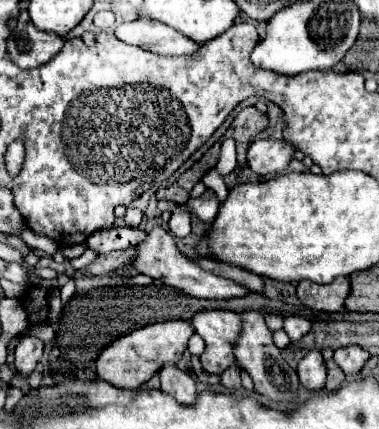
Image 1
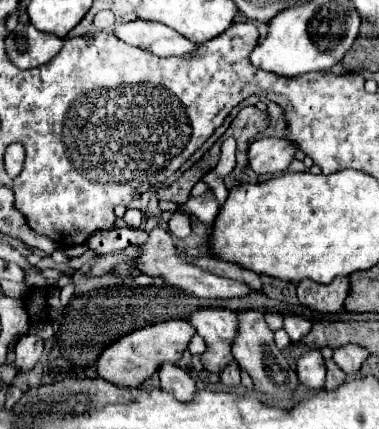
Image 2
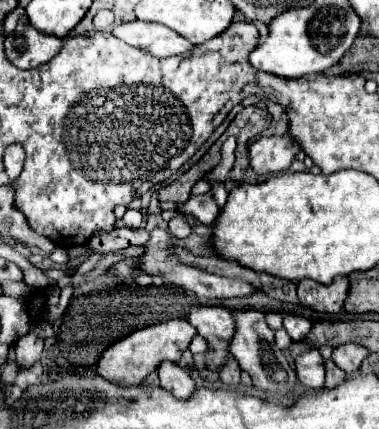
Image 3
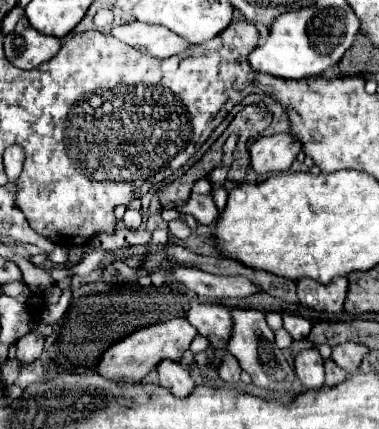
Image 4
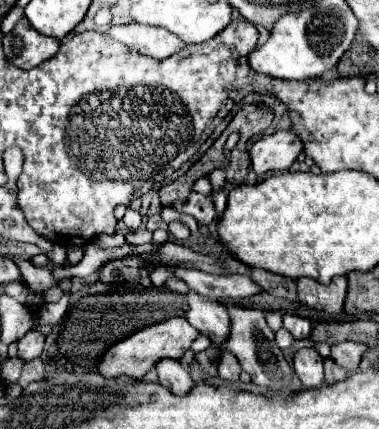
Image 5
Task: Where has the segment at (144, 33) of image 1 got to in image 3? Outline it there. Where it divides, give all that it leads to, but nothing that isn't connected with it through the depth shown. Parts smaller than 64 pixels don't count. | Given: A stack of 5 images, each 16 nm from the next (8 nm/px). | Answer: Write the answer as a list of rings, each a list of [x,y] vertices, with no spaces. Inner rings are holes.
[[[136,20],[116,26],[112,34],[134,48],[140,48],[142,52],[150,52],[156,58],[176,56],[192,48],[188,40],[162,24],[146,24]]]

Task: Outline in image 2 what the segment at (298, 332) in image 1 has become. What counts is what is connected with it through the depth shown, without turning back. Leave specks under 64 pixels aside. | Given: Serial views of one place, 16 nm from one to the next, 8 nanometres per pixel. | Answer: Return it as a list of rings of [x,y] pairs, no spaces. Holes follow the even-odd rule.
[[[284,316],[284,330],[292,338],[292,342],[302,340],[310,332],[310,328],[310,320],[304,320],[302,316]]]

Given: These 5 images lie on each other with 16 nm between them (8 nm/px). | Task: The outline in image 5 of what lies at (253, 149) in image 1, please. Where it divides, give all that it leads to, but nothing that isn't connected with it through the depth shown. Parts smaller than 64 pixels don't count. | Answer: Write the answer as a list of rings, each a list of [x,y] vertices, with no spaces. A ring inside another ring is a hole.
[[[292,128],[262,136],[250,150],[252,168],[256,174],[264,174],[270,170],[288,170],[298,154],[304,150],[302,146],[302,140]]]

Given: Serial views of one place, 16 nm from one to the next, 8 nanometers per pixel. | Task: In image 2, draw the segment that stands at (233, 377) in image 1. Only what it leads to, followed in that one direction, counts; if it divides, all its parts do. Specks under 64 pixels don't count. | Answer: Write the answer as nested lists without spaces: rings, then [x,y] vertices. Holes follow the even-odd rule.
[[[232,360],[222,372],[220,372],[220,380],[226,386],[238,386],[240,384],[240,366],[236,364],[236,360]]]

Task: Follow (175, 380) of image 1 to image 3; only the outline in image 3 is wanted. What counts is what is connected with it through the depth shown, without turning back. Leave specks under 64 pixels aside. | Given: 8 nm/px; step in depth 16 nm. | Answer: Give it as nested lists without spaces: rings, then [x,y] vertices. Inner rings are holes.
[[[162,362],[158,366],[158,374],[160,374],[160,386],[170,390],[176,398],[192,396],[196,384],[190,378],[188,370],[184,370],[182,366],[178,366],[174,362]]]

